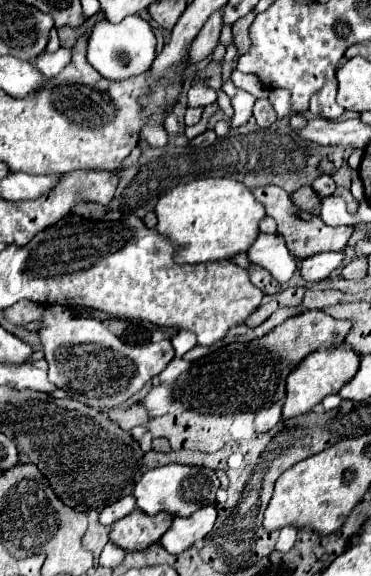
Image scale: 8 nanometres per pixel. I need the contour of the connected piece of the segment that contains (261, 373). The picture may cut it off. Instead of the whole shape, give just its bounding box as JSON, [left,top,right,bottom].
[172,311,348,413]

